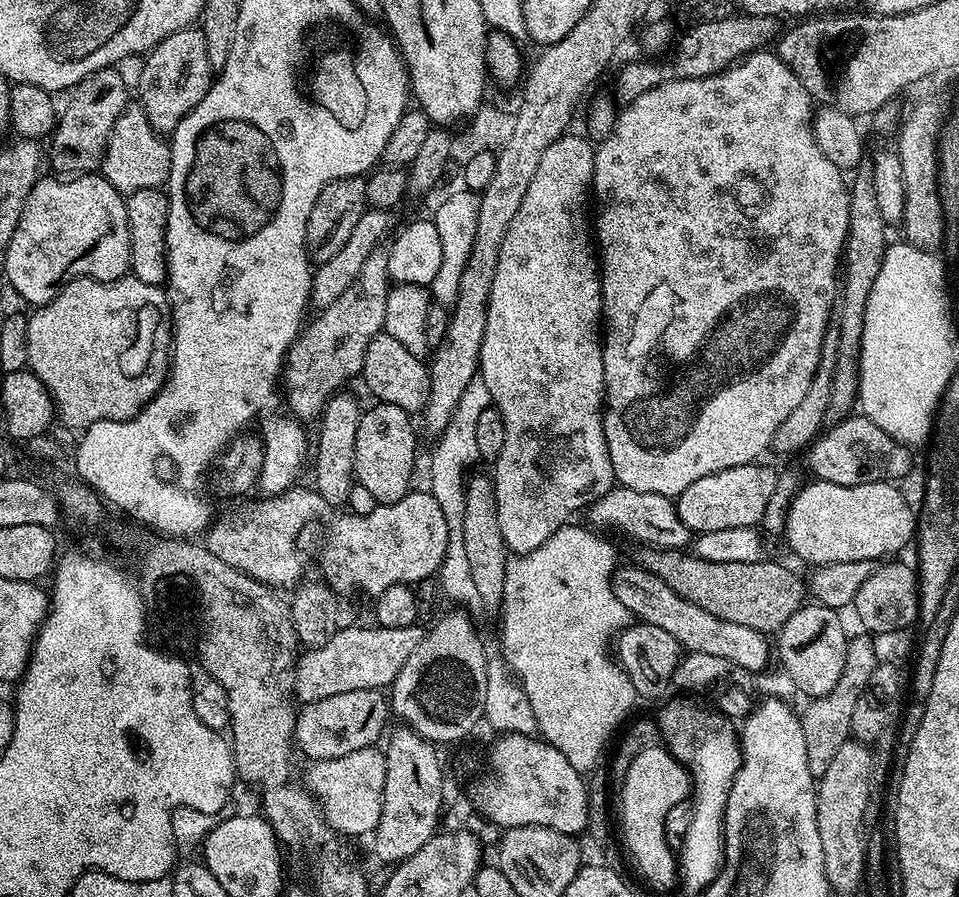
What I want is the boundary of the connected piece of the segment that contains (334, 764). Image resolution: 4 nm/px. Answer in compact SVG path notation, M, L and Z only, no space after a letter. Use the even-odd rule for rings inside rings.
M373 746L355 750L345 757L334 758L333 760L317 760L311 765L308 772L306 787L315 796L320 804L320 811L323 812L325 820L345 838L352 836L364 836L375 833L378 826L378 818L382 818L382 794L386 786L386 762L383 751Z

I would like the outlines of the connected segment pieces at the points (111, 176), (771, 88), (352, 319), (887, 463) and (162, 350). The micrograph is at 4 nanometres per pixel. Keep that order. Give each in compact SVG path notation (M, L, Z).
M138 106L125 108L124 113L114 122L108 144L104 148L102 174L122 194L134 190L160 188L167 185L170 174L172 149L169 141L150 126L150 118Z
M761 50L751 52L749 56L733 64L725 72L719 72L716 76L694 78L693 80L667 80L664 84L654 86L654 90L646 90L646 94L634 98L617 111L616 121L610 130L610 134L595 145L596 157L594 158L591 191L594 193L594 204L596 200L597 206L600 207L600 213L594 216L594 236L598 241L600 289L604 295L604 311L602 313L604 399L606 401L604 433L606 434L608 457L616 475L615 483L619 487L675 498L680 495L682 490L686 490L686 486L698 482L698 478L706 478L712 472L721 472L727 468L759 461L763 457L760 455L771 449L772 439L778 430L778 426L782 426L782 422L786 422L790 410L794 410L794 406L798 406L798 402L802 402L806 390L810 390L810 382L814 378L816 367L818 367L818 354L822 348L822 338L834 316L832 299L835 301L838 296L838 273L842 268L842 257L847 242L848 219L850 218L850 210L848 209L849 185L846 180L844 184L845 173L838 166L834 166L834 162L830 162L830 158L826 158L826 154L822 154L822 150L818 150L818 142L812 133L813 115L814 101L802 86L800 79L783 64L775 51Z
M376 247L366 258L365 265L358 274L358 278L348 287L334 303L327 305L324 312L316 321L309 323L307 327L297 336L292 343L287 356L284 357L282 369L282 384L288 387L286 392L286 408L291 415L301 422L315 421L320 413L324 411L326 402L334 393L341 391L345 387L347 380L352 380L361 375L364 371L364 355L366 346L384 327L386 318L386 298L390 287L390 277L388 275L388 253L383 247Z
M862 414L845 417L823 431L808 446L805 456L809 468L817 479L846 486L862 485L886 480L895 481L895 476L904 476L912 468L909 445L900 444L886 430L874 426Z
M134 275L121 276L119 280L92 280L89 276L79 276L64 286L59 294L48 304L39 305L36 313L28 316L28 368L44 383L46 390L52 395L55 415L65 429L83 430L94 422L103 420L129 420L136 416L156 396L157 390L164 385L164 377L170 367L170 349L172 347L172 306L168 302L167 291L159 284L147 284Z

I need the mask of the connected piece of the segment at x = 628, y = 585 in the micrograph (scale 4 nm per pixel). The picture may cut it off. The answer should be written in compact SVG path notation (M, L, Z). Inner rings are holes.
M641 566L635 568L617 567L614 573L616 597L637 621L653 624L680 643L688 652L714 654L714 658L726 658L734 662L745 673L756 674L769 667L768 640L763 632L740 626L735 622L722 621L714 614L707 613L702 606L687 601L674 592L660 577Z

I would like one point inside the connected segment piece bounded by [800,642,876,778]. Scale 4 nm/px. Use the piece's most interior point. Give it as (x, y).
(826, 721)

